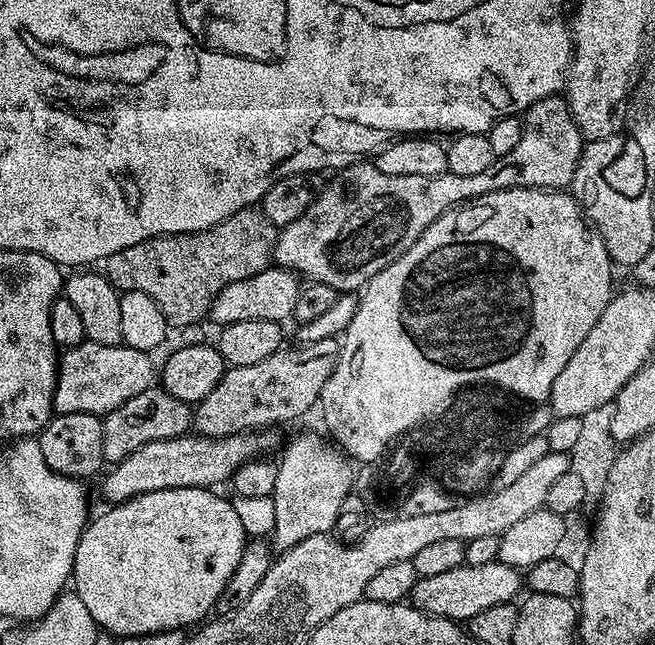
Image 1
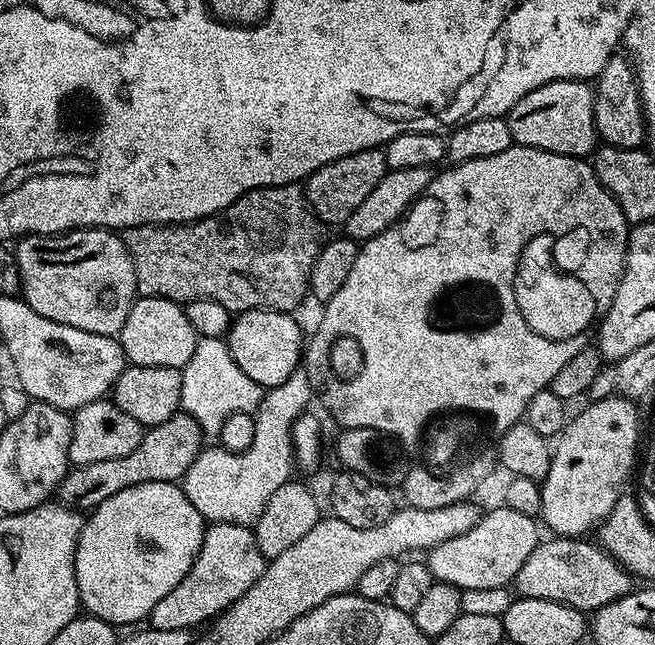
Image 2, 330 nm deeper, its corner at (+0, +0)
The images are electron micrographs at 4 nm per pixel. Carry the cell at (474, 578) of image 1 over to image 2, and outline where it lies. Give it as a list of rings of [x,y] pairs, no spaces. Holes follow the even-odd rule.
[[[556,536],[555,538],[541,539],[536,549],[526,558],[522,570],[518,570],[514,581],[517,593],[526,598],[546,598],[554,602],[562,602],[566,606],[576,608],[585,614],[594,614],[602,606],[614,602],[633,591],[634,577],[618,561],[615,556],[605,552],[599,543],[588,541],[588,538],[573,538],[571,536]]]

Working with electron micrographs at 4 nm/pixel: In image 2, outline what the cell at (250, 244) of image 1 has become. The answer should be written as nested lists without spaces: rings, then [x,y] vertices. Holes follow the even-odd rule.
[[[283,184],[277,188],[256,188],[247,192],[242,198],[238,198],[228,208],[223,208],[215,216],[207,216],[201,220],[193,220],[190,224],[143,224],[137,228],[123,229],[122,239],[128,247],[128,253],[132,256],[132,265],[136,275],[136,290],[140,296],[157,296],[177,302],[190,300],[213,300],[222,302],[226,310],[233,314],[249,312],[255,308],[270,308],[273,312],[295,313],[296,307],[303,302],[304,296],[309,295],[308,283],[310,282],[310,270],[314,270],[314,262],[326,242],[325,225],[319,216],[313,212],[308,205],[308,198],[305,189],[300,184]]]

